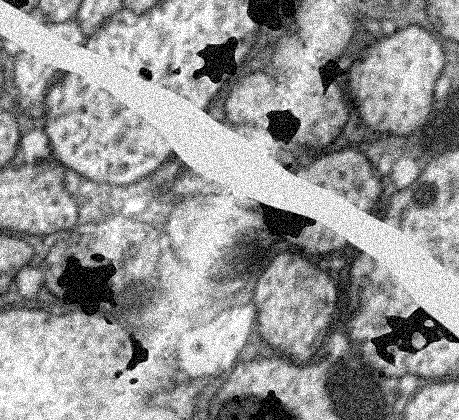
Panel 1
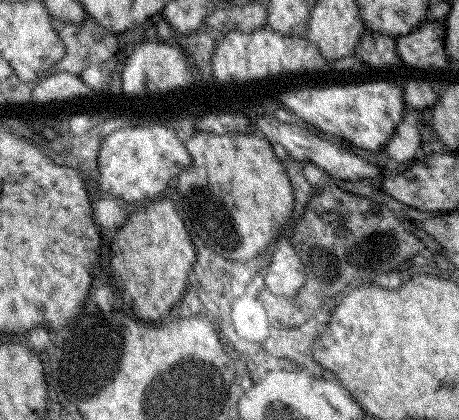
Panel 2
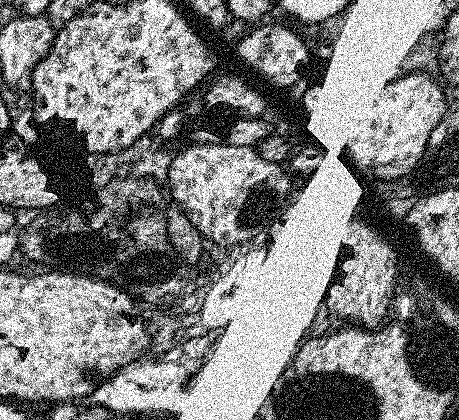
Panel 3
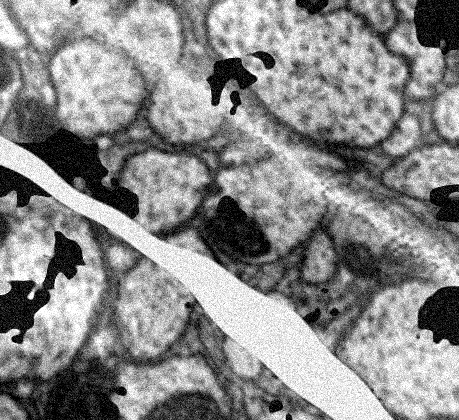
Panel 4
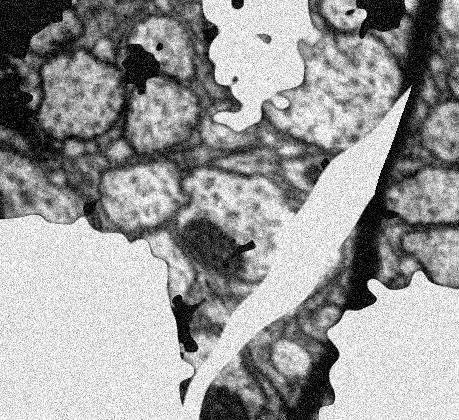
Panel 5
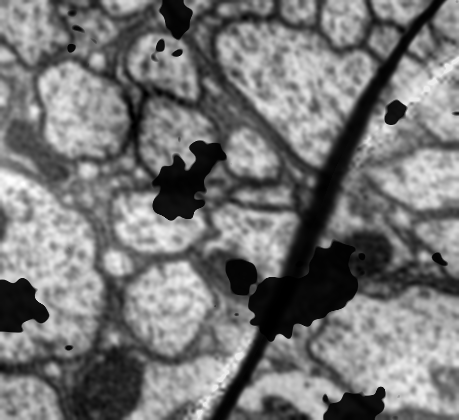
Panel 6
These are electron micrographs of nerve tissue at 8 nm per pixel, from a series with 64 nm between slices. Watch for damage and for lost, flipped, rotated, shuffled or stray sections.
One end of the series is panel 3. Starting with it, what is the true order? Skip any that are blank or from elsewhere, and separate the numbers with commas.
3, 1, 4, 2, 6, 5

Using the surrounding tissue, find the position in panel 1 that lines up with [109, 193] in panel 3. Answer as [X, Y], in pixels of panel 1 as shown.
[113, 225]

